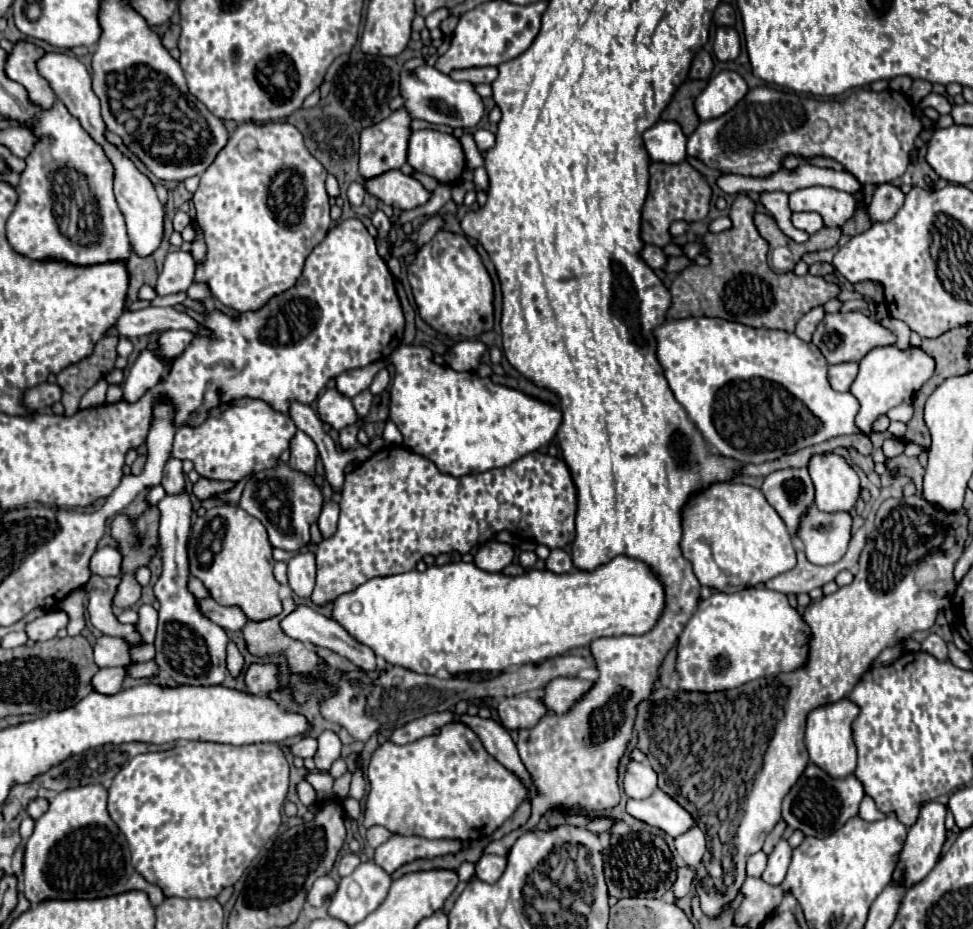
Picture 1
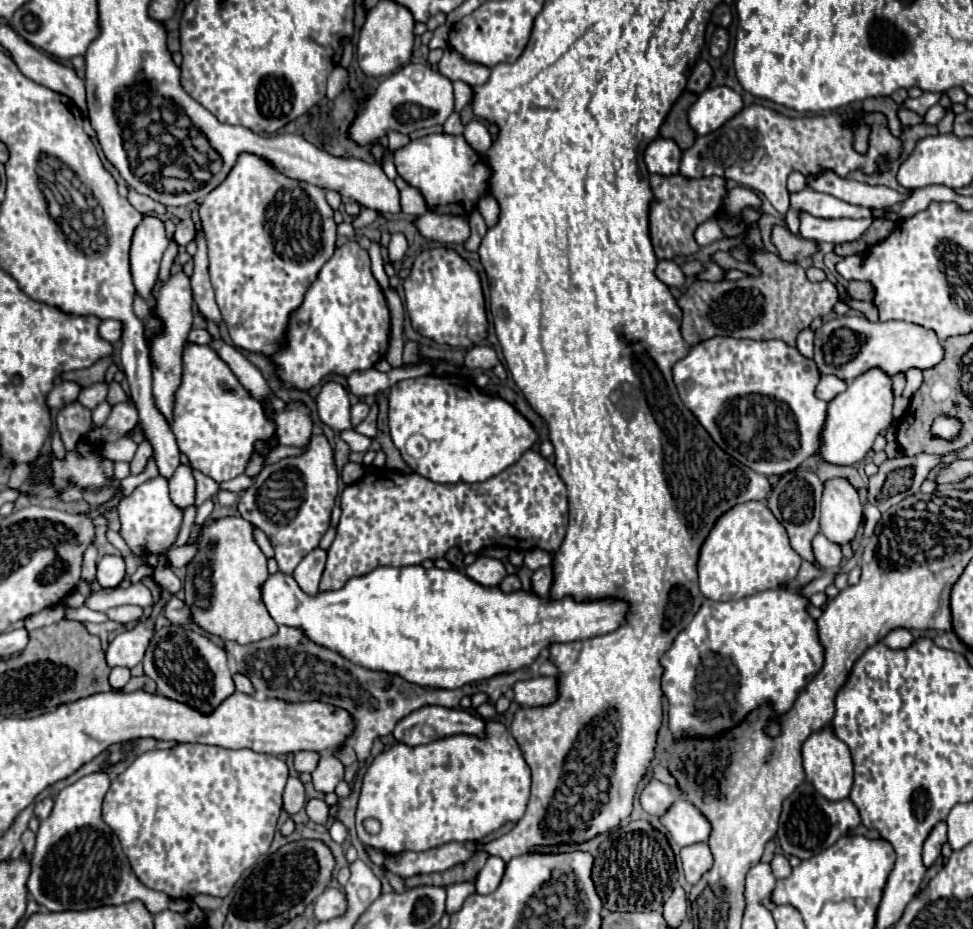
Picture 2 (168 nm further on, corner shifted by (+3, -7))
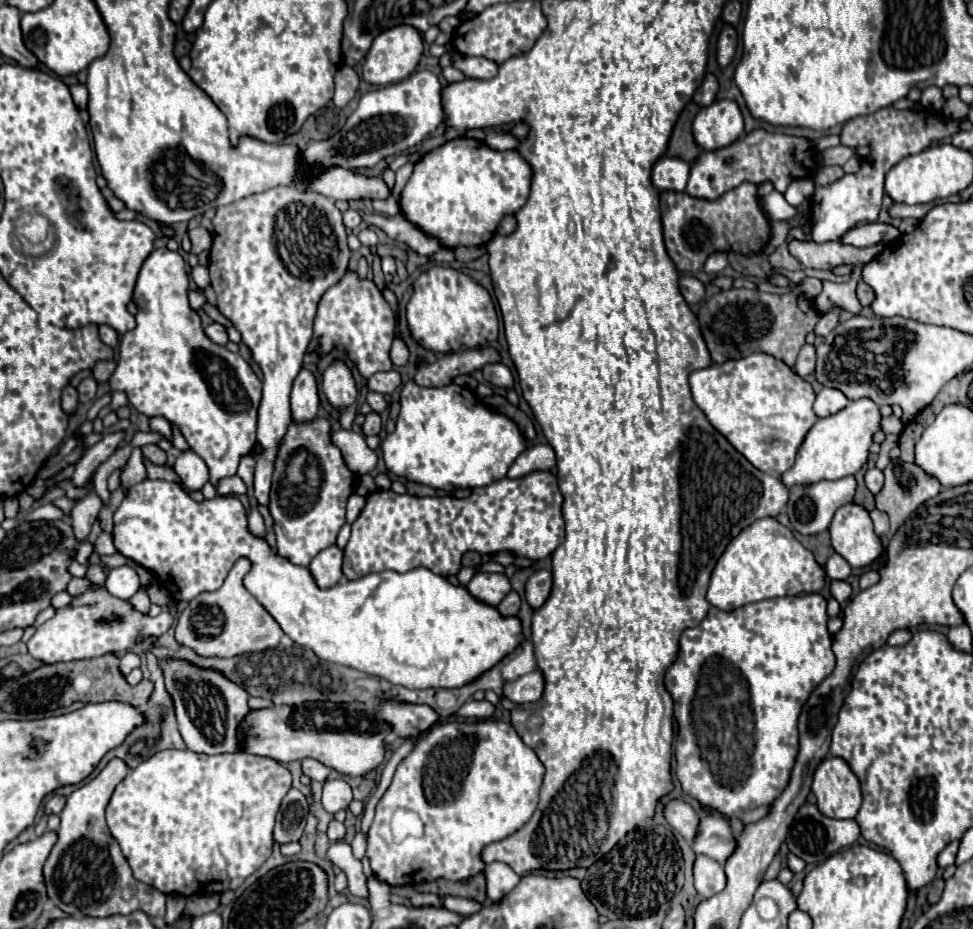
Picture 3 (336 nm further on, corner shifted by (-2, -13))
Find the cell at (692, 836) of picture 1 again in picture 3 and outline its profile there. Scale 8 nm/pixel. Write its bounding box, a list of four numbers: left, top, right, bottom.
[693,855,725,899]

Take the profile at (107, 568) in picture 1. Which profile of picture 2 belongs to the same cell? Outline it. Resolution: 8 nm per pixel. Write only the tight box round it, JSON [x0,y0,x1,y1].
[96,555,126,587]

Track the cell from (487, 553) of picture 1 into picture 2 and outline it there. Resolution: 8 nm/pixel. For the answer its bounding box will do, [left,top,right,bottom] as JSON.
[464,557,506,587]

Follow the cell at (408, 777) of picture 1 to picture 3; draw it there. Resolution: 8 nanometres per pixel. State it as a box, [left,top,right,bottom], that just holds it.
[367,719,545,885]

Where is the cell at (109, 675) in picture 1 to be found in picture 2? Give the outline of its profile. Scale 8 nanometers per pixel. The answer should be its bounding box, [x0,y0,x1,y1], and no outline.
[110,667,130,689]

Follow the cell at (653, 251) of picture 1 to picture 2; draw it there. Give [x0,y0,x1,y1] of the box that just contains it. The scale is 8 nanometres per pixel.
[656,261,686,287]

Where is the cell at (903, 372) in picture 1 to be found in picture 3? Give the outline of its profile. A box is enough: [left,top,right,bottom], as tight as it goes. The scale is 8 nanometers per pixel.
[781,397,881,487]

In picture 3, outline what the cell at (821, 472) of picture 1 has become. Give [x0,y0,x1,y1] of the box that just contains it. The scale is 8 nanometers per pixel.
[829,503,881,567]

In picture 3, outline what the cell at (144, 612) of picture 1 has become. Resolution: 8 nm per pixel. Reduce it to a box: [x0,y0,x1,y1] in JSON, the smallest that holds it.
[119,651,141,675]

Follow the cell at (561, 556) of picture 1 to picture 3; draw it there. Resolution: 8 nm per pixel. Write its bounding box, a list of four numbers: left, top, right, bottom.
[525,569,551,609]

